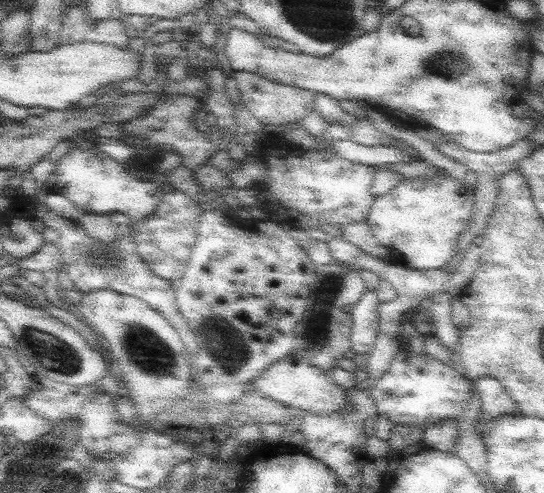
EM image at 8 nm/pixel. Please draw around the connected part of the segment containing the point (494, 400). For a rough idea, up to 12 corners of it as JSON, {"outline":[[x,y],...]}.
{"outline":[[492,376],[475,381],[482,411],[478,419],[522,411],[504,385]]}

